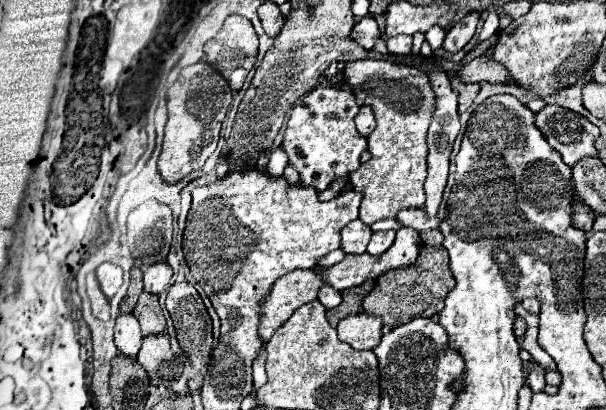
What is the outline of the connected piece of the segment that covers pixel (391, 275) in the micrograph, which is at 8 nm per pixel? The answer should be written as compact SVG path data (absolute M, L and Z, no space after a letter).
M428 244L420 246L418 260L410 266L392 268L378 276L376 286L372 292L364 298L364 312L370 312L374 316L380 316L386 328L394 328L398 324L410 322L412 318L430 318L438 314L444 308L444 298L454 288L454 276L450 272L448 264L448 252L446 248L434 248Z

